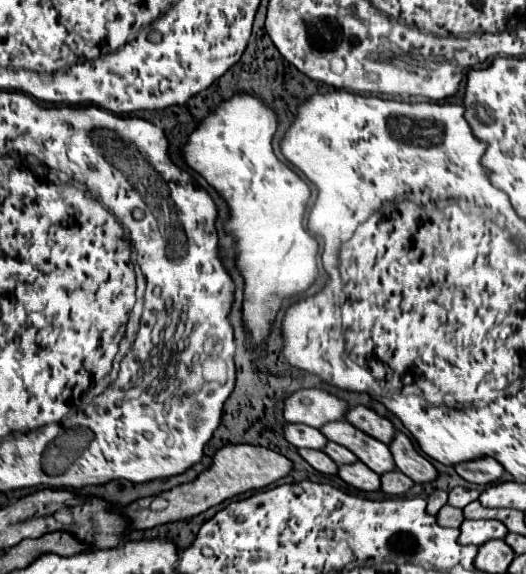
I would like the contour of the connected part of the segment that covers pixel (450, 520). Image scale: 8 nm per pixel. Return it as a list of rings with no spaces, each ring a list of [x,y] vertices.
[[[449,504],[443,506],[441,512],[437,514],[437,522],[439,522],[441,526],[449,526],[449,528],[459,528],[459,526],[463,524],[463,520],[465,520],[463,510],[457,510],[457,508],[449,506]]]

